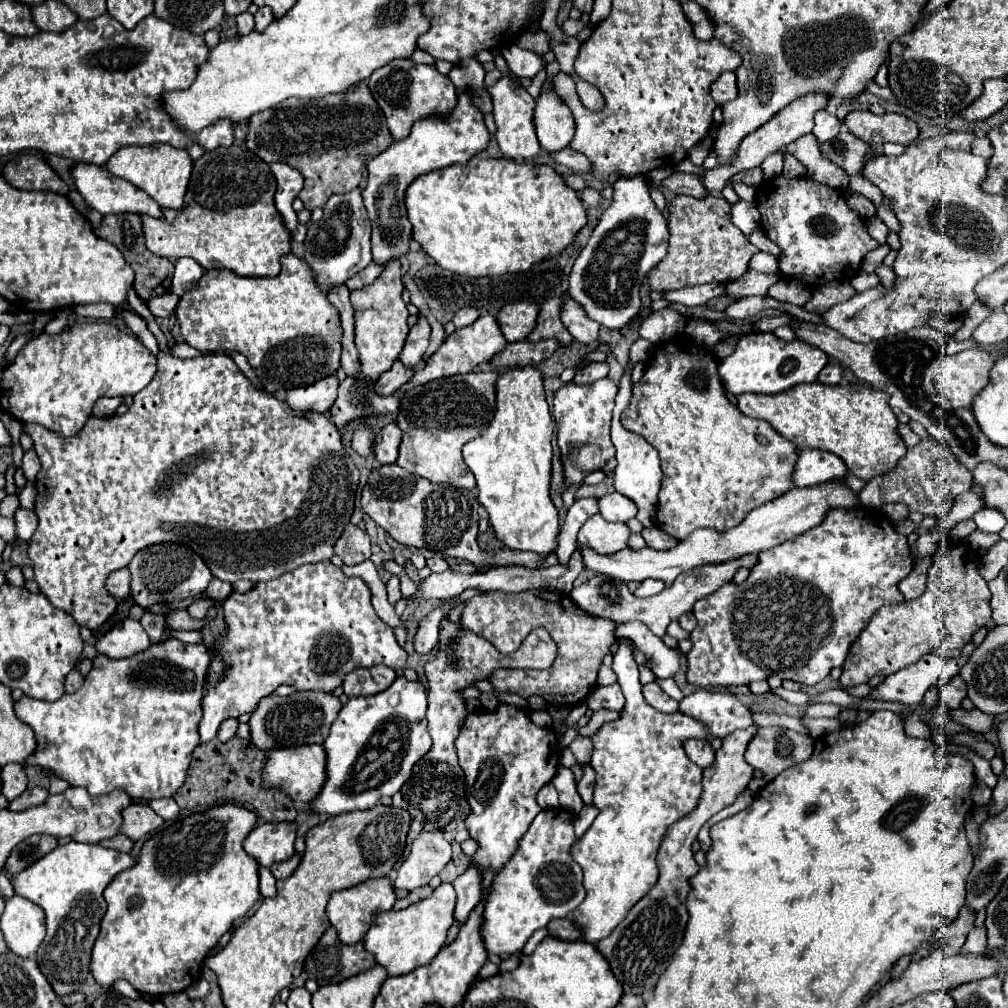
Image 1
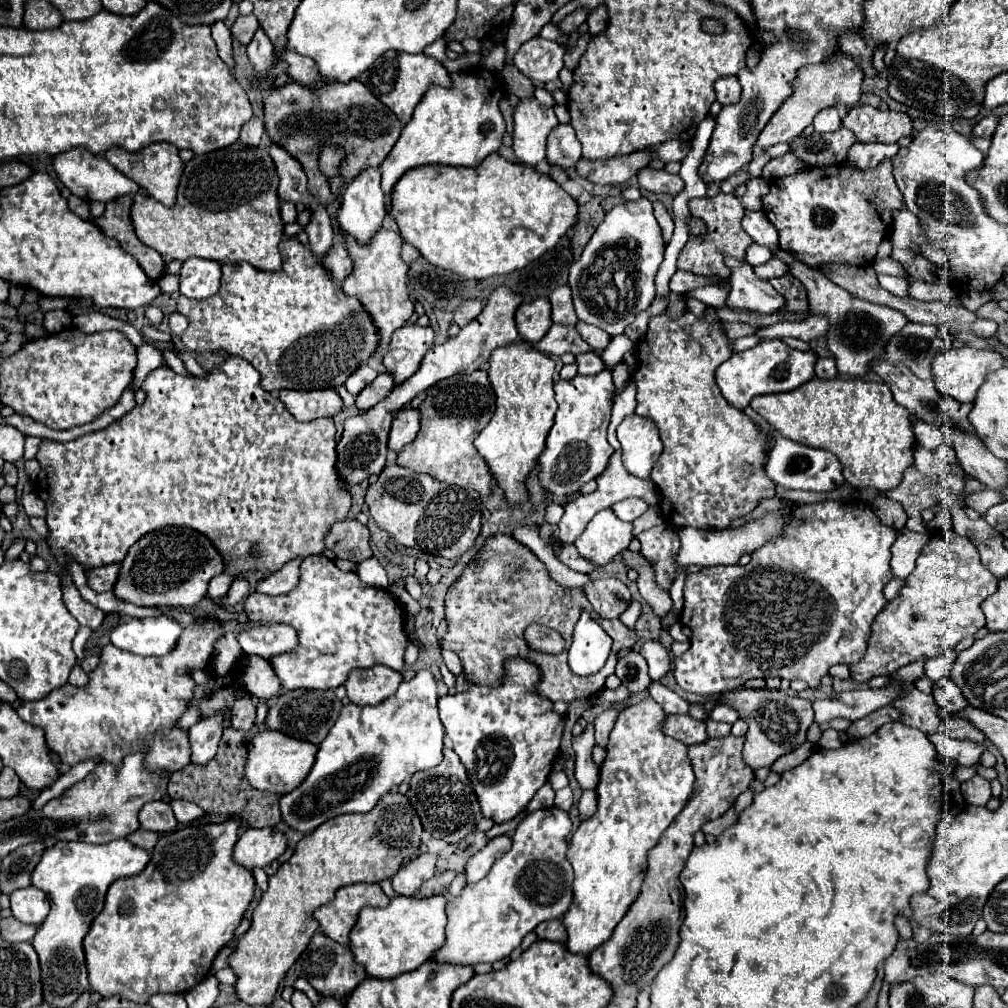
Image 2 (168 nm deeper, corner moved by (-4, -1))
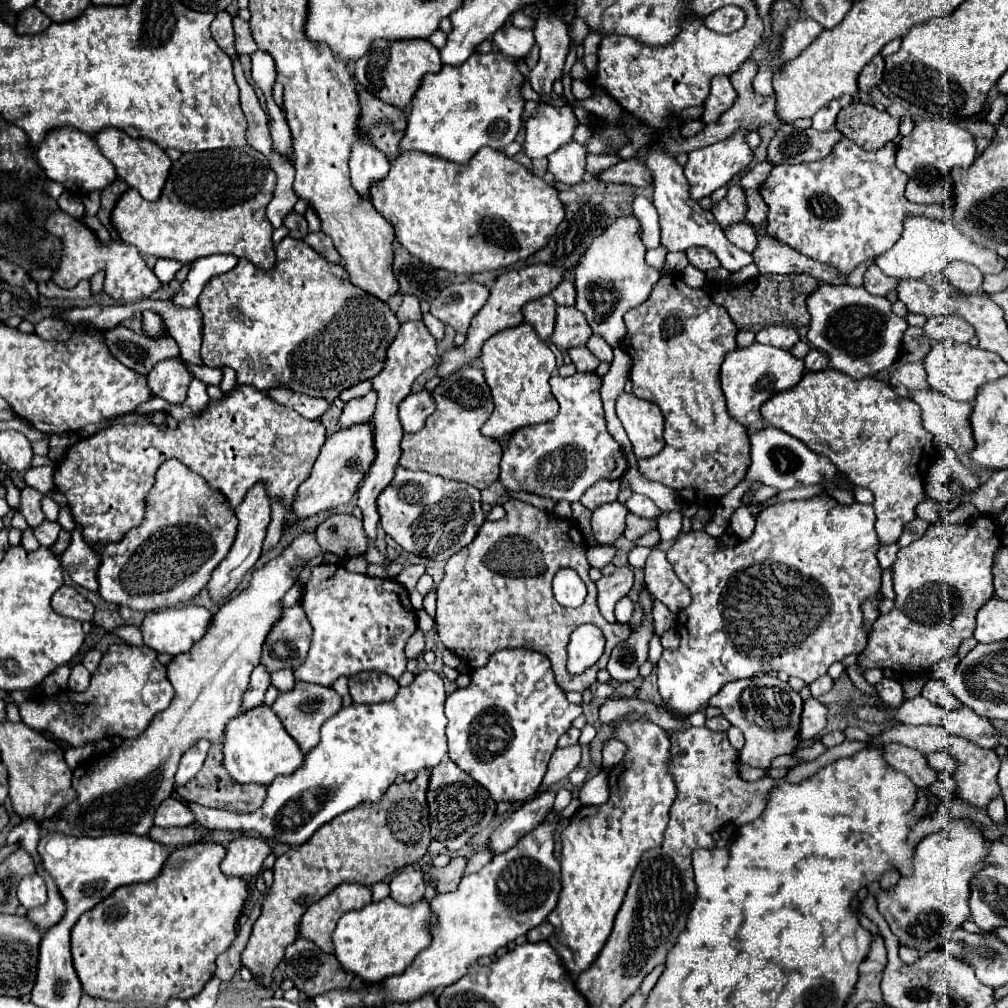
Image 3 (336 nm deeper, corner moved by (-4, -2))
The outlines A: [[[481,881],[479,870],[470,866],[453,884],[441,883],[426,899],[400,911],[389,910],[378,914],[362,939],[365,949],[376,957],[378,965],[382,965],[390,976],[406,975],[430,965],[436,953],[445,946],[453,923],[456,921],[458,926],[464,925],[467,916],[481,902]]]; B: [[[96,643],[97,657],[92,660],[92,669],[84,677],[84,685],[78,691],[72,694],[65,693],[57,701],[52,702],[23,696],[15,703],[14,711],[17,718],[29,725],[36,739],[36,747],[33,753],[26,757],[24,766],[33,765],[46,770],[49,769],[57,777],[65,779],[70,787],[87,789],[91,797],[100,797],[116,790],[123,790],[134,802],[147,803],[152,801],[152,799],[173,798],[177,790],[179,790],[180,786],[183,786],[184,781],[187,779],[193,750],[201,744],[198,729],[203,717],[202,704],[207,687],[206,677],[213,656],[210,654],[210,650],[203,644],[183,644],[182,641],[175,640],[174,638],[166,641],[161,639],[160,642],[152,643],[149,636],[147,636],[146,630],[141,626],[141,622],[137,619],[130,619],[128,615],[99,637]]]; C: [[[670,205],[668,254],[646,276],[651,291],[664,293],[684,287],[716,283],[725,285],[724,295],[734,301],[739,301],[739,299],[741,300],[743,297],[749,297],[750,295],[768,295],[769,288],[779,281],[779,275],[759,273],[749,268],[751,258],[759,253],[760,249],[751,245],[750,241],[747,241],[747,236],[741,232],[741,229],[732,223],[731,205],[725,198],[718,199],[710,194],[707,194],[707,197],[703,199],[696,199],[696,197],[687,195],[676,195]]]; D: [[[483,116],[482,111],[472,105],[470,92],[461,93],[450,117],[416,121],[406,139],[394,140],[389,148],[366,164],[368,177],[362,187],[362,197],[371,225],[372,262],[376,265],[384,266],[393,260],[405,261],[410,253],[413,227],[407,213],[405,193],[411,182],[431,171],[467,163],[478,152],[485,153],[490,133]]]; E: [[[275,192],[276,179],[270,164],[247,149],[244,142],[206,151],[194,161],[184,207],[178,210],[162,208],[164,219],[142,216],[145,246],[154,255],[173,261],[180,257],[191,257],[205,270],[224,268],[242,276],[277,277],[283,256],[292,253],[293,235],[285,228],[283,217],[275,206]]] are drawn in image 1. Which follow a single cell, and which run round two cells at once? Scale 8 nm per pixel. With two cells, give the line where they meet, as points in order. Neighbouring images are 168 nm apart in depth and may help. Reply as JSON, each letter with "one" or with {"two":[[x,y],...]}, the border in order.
{"A":{"two":[[452,884],[455,892],[455,905],[453,909],[453,918],[455,920]]},"B":{"two":[[152,644],[143,651],[135,652],[123,659],[98,654]]},"C":{"two":[[750,268],[737,278],[725,286]]},"D":"one","E":"one"}

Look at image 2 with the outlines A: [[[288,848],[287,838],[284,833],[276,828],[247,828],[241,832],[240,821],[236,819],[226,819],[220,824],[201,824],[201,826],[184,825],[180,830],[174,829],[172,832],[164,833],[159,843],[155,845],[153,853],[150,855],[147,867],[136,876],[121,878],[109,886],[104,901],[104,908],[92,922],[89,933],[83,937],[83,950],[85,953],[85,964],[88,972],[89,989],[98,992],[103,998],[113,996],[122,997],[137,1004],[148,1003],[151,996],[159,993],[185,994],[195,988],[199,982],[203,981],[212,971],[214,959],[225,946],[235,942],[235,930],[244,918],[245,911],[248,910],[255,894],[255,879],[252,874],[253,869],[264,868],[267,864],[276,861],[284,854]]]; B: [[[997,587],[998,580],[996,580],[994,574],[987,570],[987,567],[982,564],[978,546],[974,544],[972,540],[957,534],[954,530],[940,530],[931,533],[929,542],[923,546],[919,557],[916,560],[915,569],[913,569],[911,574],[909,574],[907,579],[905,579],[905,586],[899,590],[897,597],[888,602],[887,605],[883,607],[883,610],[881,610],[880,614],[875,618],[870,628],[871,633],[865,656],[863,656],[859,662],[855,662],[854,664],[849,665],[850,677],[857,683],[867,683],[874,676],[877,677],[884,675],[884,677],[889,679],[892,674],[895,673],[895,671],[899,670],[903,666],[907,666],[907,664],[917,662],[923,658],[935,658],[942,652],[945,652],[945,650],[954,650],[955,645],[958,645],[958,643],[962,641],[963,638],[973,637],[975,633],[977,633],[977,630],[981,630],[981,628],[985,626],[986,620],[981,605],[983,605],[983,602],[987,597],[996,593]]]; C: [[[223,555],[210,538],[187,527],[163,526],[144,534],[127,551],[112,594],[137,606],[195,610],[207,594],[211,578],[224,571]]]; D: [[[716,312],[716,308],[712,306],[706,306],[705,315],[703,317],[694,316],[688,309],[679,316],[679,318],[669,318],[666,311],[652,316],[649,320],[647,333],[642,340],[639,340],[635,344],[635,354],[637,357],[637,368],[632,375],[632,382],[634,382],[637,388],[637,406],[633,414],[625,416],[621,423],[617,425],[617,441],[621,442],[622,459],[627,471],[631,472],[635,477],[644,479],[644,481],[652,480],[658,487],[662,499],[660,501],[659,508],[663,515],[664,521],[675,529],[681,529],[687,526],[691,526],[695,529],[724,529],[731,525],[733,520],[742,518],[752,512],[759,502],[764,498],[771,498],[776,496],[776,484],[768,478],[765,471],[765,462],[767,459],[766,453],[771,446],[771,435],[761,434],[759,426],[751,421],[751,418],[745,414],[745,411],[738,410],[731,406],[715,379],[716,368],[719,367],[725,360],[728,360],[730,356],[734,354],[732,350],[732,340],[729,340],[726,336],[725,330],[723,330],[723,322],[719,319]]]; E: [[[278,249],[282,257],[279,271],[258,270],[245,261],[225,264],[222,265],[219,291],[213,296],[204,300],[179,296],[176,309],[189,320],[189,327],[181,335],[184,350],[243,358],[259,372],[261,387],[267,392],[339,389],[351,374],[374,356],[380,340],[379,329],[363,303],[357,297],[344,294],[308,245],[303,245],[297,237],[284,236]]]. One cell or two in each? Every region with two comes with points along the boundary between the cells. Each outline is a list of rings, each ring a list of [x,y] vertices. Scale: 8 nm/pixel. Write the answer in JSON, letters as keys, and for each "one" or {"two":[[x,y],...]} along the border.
{"A":{"two":[[241,832],[232,847],[232,859],[251,871]]},"B":"one","C":"one","D":{"two":[[634,413],[648,417],[656,425],[661,440],[662,449],[650,470],[650,478]]},"E":"one"}

